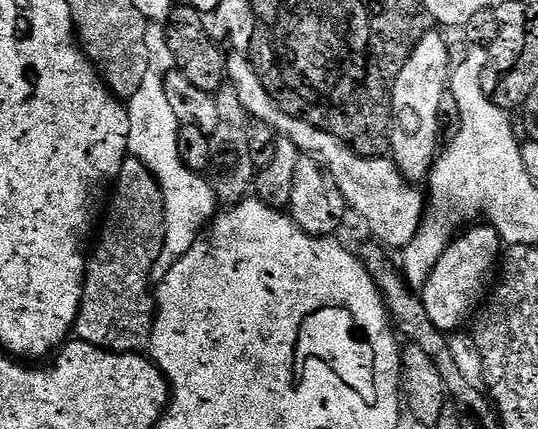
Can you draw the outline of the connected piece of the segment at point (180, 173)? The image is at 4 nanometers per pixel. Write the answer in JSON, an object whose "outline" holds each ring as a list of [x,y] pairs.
{"outline":[[[151,26],[151,36],[145,36],[145,40],[151,40],[151,50],[149,51],[151,69],[145,74],[145,82],[141,82],[141,90],[137,90],[137,94],[133,94],[126,105],[129,114],[127,150],[134,159],[136,156],[140,160],[136,161],[146,171],[154,176],[158,191],[161,193],[163,221],[165,222],[165,246],[161,250],[161,258],[157,258],[157,266],[153,266],[153,274],[151,275],[152,281],[158,282],[165,278],[165,274],[169,274],[169,270],[173,270],[173,266],[180,258],[189,254],[191,247],[204,235],[205,229],[217,215],[217,201],[210,179],[206,175],[189,170],[189,166],[185,166],[185,162],[181,158],[181,150],[177,150],[180,123],[177,114],[173,114],[173,110],[169,106],[169,98],[165,98],[165,82],[163,81],[164,76],[175,68],[173,50],[163,48],[163,36],[159,36],[159,27],[153,28]]]}

